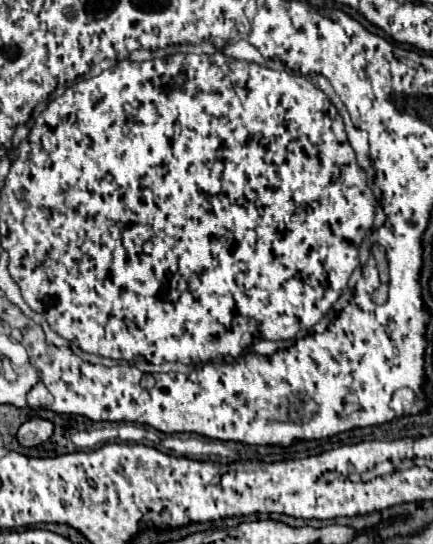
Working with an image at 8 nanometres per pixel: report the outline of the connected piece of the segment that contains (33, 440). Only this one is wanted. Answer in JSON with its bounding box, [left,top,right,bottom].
[16,418,54,448]

